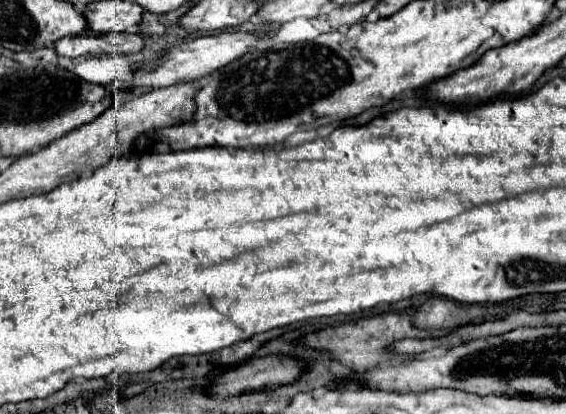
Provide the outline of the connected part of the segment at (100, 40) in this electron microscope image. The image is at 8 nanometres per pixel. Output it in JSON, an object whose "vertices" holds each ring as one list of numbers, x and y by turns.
{"vertices":[[82,33,62,37,54,43,54,51,60,57,86,57,86,55,120,55,120,53,138,53,142,49,142,37,136,33]]}

